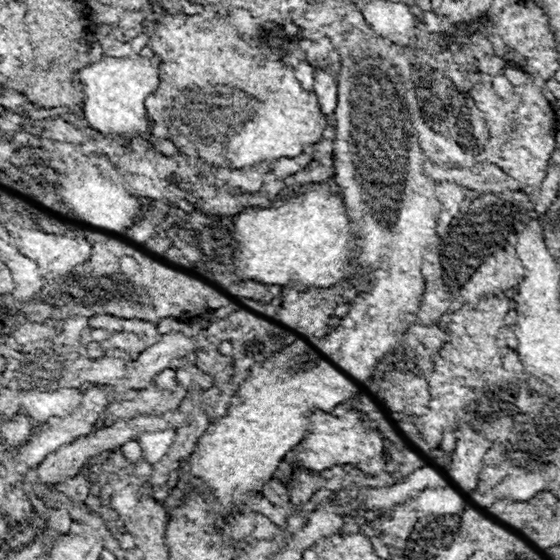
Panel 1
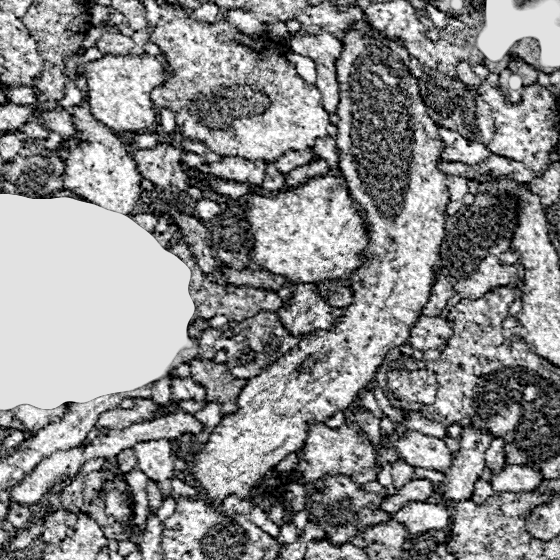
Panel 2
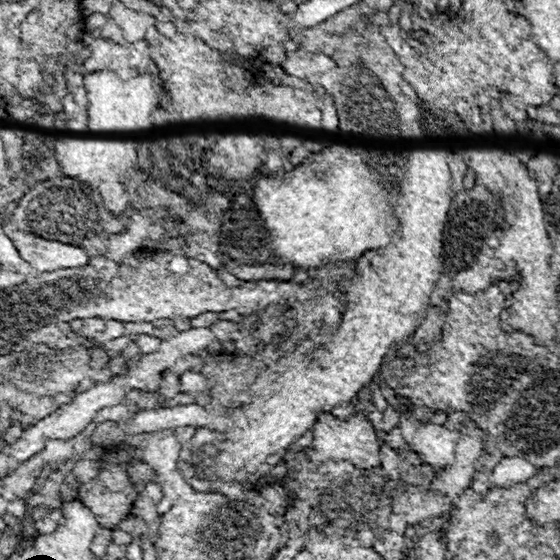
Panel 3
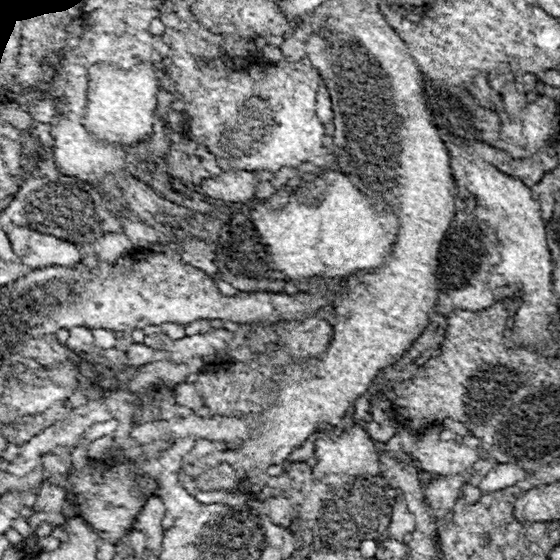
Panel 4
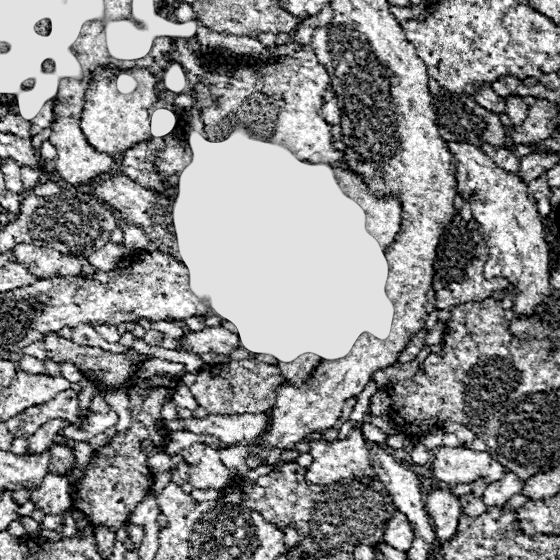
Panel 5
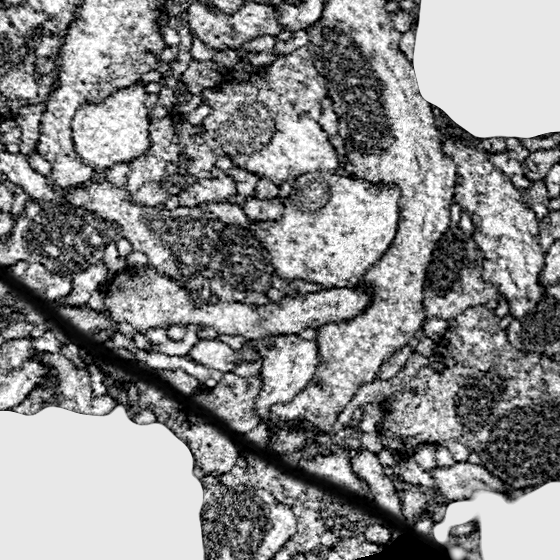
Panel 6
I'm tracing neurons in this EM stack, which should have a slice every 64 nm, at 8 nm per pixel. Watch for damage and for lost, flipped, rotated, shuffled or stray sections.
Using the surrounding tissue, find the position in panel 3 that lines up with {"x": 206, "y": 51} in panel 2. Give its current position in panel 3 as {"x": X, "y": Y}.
{"x": 201, "y": 71}

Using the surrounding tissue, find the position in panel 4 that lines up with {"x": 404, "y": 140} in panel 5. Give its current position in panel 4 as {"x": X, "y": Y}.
{"x": 400, "y": 141}

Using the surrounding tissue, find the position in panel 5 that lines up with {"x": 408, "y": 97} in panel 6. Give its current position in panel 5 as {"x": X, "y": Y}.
{"x": 411, "y": 93}

